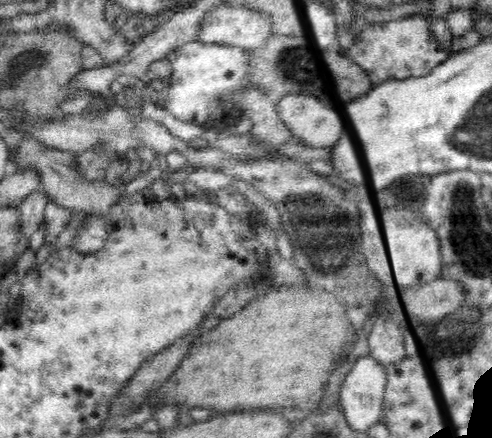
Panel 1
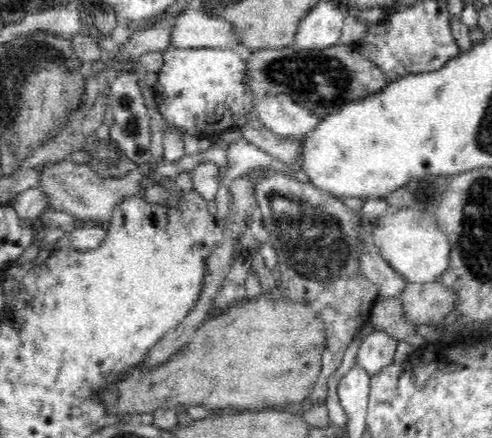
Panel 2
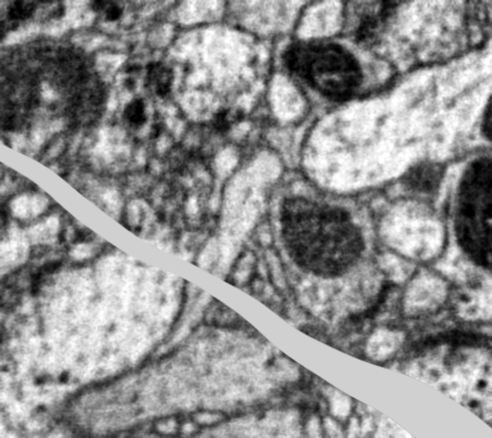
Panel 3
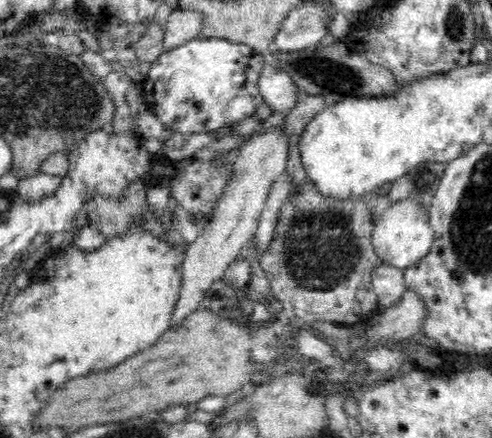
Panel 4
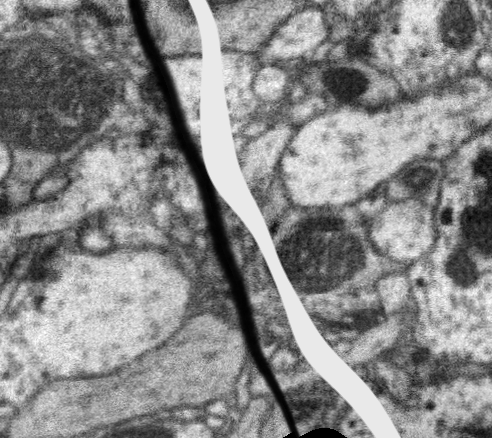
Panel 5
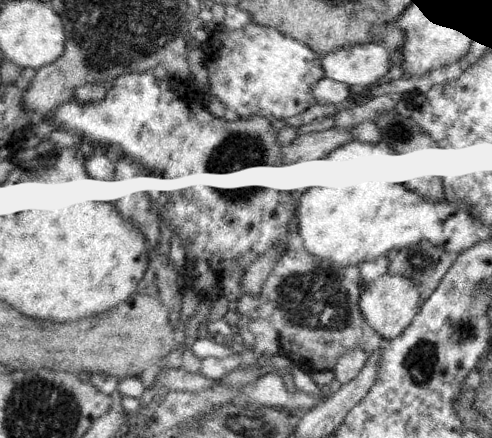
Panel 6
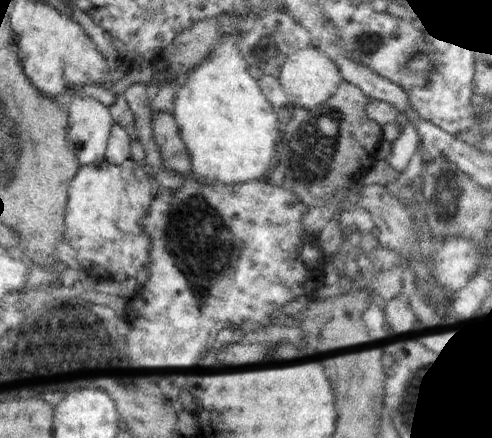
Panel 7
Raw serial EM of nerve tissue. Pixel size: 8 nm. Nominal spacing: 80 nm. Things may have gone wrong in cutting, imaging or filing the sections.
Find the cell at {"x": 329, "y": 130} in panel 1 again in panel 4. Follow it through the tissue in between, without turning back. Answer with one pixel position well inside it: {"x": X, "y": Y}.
{"x": 278, "y": 88}

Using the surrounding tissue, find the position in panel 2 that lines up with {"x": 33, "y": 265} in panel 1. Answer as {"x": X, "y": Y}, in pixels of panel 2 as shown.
{"x": 31, "y": 262}

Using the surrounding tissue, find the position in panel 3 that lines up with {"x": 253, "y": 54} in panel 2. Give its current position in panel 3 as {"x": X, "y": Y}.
{"x": 264, "y": 37}

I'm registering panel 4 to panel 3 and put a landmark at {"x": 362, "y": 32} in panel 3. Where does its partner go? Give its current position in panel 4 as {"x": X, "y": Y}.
{"x": 354, "y": 38}

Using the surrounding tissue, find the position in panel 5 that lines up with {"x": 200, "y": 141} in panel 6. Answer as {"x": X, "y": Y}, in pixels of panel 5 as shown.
{"x": 179, "y": 172}

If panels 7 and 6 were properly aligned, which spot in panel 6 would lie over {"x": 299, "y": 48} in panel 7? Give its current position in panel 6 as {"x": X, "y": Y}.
{"x": 419, "y": 290}

